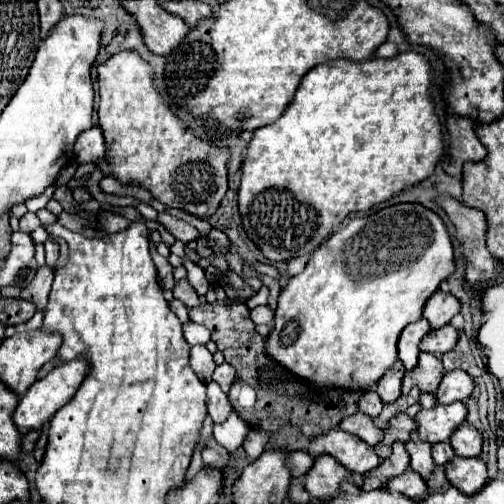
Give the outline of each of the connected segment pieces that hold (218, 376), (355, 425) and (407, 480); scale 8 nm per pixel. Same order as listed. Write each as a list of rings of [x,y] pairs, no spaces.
[[[224,362],[224,364],[220,364],[220,366],[216,366],[214,376],[212,376],[212,380],[214,380],[214,382],[218,382],[218,384],[220,384],[220,388],[222,388],[224,392],[228,392],[228,390],[230,390],[230,386],[232,386],[234,378],[236,378],[236,370],[232,370],[232,366],[228,366],[226,362]]]
[[[356,412],[354,416],[344,418],[344,422],[340,422],[340,430],[362,438],[370,446],[376,446],[384,438],[384,432],[380,428],[376,428],[372,418],[364,412]]]
[[[406,470],[404,474],[392,478],[388,484],[386,484],[388,490],[392,492],[400,492],[404,494],[406,498],[410,500],[422,500],[428,496],[428,486],[426,486],[426,480],[420,478],[420,474],[416,474],[414,470]]]

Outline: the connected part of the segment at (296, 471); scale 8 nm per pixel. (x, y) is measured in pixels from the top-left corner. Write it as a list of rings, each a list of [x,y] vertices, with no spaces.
[[[296,450],[296,452],[286,454],[286,466],[292,472],[292,476],[296,476],[296,478],[302,478],[312,464],[314,464],[314,458],[308,452]]]

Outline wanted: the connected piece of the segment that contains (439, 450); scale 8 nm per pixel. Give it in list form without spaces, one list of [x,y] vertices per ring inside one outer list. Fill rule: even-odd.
[[[440,442],[440,444],[432,444],[432,456],[434,456],[434,462],[438,466],[444,466],[446,462],[450,462],[454,458],[454,450],[448,442]]]

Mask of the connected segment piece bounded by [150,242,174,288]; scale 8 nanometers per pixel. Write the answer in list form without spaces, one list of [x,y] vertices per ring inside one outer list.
[[[150,242],[150,246],[152,246],[152,260],[154,260],[154,266],[158,270],[158,278],[160,278],[162,286],[172,288],[174,286],[174,278],[172,278],[172,266],[170,266],[168,258],[164,258],[164,256],[160,256],[156,252],[156,244],[154,242]]]

